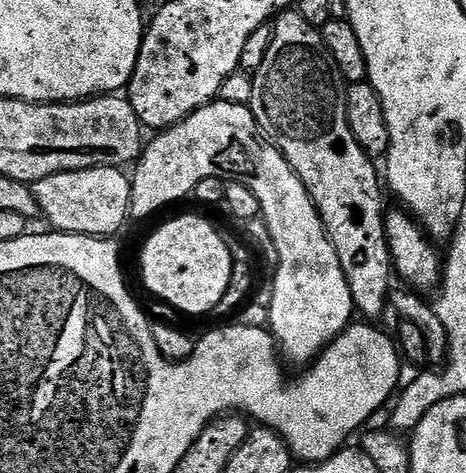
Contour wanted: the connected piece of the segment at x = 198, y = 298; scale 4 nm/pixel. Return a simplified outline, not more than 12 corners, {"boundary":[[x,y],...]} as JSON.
{"boundary":[[202,216],[162,224],[142,284],[186,316],[213,313],[234,259]]}

